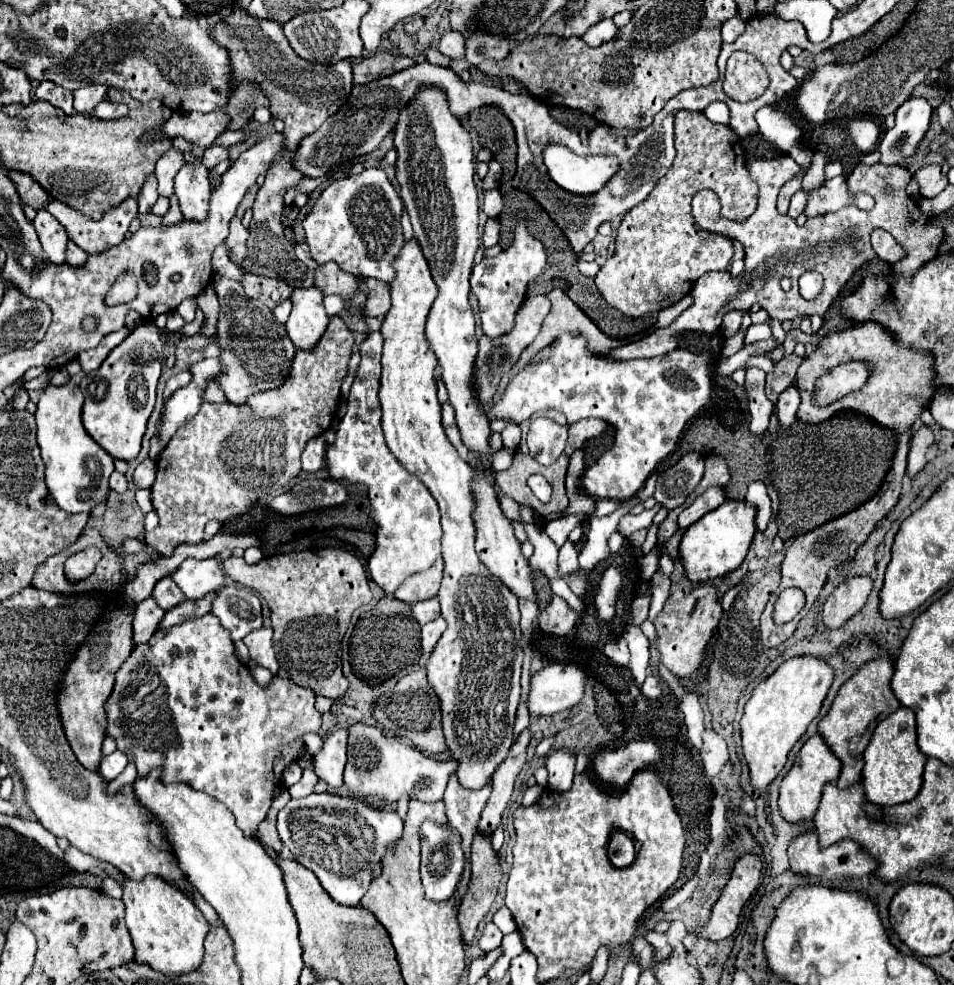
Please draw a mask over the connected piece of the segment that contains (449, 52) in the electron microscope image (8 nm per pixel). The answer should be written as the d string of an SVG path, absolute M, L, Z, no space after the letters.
M446 31L438 41L438 51L448 59L462 59L466 53L466 37L460 31Z

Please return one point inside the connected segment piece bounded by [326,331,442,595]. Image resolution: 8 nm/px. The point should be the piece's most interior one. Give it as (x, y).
(407, 540)

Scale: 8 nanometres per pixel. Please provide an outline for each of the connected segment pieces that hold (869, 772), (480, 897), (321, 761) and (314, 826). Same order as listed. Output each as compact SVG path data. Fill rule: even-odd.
M900 707L876 725L864 751L862 783L866 789L866 799L874 805L898 805L914 799L922 785L924 765L926 757L920 753L916 743L916 715L912 709Z
M476 833L476 839L472 841L472 881L470 881L468 893L462 899L460 909L458 909L458 923L460 923L460 929L462 929L464 943L468 943L468 945L472 943L478 923L490 911L490 905L496 897L500 879L502 879L502 867L500 867L500 857L492 847L492 837L484 835L484 833Z
M338 729L324 741L322 751L314 755L316 775L330 787L342 785L342 773L346 765L346 745L348 745L348 729Z
M312 793L304 799L290 799L290 803L278 813L278 833L284 845L292 851L294 859L316 873L318 881L336 903L360 907L360 899L364 897L374 879L372 867L376 867L380 859L388 855L388 851L392 851L392 847L402 837L402 819L394 809L378 809L352 797Z

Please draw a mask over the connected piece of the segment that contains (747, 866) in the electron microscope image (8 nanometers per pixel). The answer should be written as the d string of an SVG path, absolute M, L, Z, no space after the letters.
M744 855L736 861L730 881L726 883L720 899L712 907L710 921L702 931L704 937L720 941L736 931L740 911L760 881L760 869L762 861L758 855Z

